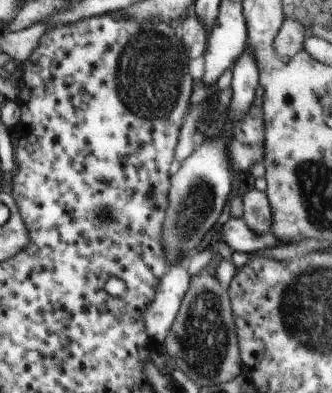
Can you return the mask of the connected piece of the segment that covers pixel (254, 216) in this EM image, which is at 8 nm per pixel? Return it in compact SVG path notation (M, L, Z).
M255 188L247 191L241 199L243 203L242 219L256 234L265 234L271 226L271 211L264 192Z

